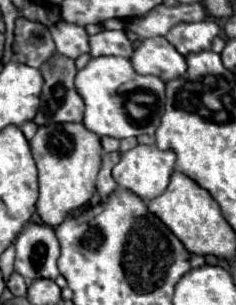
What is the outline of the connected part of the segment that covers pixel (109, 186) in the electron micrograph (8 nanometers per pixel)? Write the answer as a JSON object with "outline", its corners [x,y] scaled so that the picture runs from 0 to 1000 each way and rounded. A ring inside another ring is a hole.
{"outline":[[[445,502],[445,508],[436,508],[436,548],[428,548],[419,587],[411,587],[411,626],[419,626],[428,646],[453,646],[453,639],[462,639],[470,626],[487,626],[487,613],[496,613],[487,587],[479,587],[479,574],[470,574],[470,554],[479,554],[479,528],[470,528],[462,502]]]}

